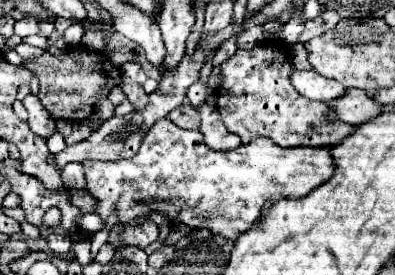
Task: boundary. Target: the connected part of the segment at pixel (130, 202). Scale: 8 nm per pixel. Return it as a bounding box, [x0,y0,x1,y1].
[84,118,336,240]

